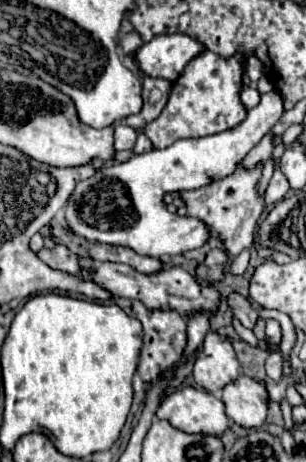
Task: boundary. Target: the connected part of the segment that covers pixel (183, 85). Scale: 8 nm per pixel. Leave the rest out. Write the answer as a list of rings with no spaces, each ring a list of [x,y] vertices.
[[[203,50],[201,54],[197,54],[185,66],[183,74],[173,82],[169,100],[167,100],[163,112],[159,114],[159,118],[155,118],[153,122],[149,122],[143,128],[143,132],[153,142],[153,148],[167,148],[175,140],[181,140],[181,138],[199,138],[199,136],[207,136],[207,134],[217,134],[217,132],[235,128],[239,122],[243,122],[243,118],[247,116],[247,110],[245,110],[245,106],[241,104],[241,98],[239,98],[239,92],[243,88],[243,72],[245,72],[243,60],[245,60],[245,56],[239,54],[239,52],[233,54],[231,58],[223,58],[223,56],[219,56],[211,50]]]

